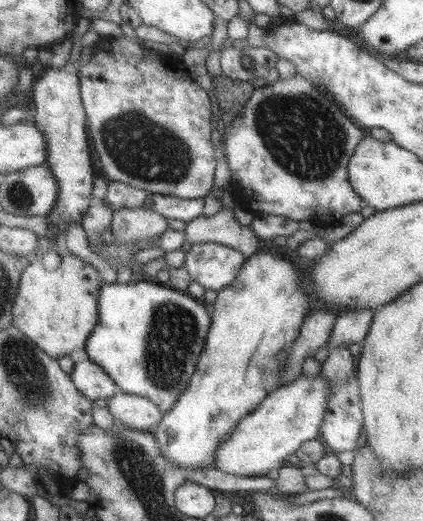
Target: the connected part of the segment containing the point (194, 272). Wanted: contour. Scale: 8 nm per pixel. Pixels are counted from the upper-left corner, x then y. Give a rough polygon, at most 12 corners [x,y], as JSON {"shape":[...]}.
{"shape":[[195,243],[183,266],[193,282],[217,292],[245,258],[222,244]]}

